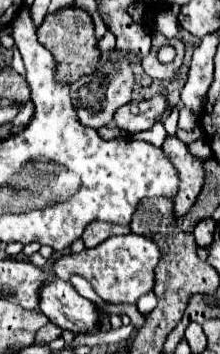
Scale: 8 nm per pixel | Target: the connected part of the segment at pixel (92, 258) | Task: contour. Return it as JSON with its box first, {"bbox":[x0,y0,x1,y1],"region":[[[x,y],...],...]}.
{"bbox":[53,233,159,303],"region":[[[129,233],[121,237],[109,237],[101,245],[81,253],[61,255],[55,261],[53,271],[63,281],[69,281],[71,275],[81,275],[93,285],[97,295],[109,303],[137,303],[139,297],[153,291],[153,271],[159,259],[159,247],[149,237]]]}

